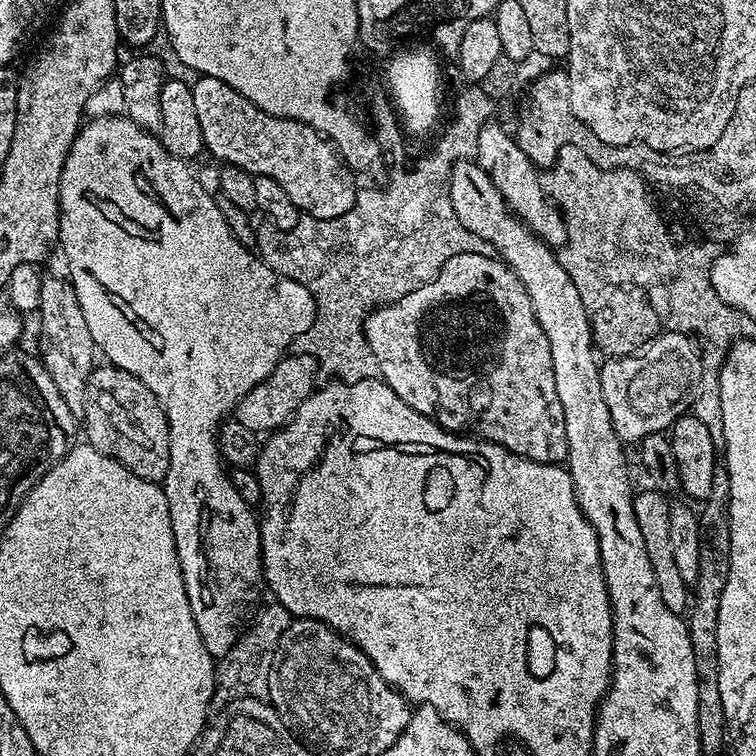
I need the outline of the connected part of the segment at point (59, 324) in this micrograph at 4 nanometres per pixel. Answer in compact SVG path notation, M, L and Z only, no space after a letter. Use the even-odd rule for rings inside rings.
M45 275L42 279L38 317L40 316L40 332L44 335L44 341L41 342L39 351L50 378L54 378L54 386L58 386L58 394L66 398L66 406L70 406L72 413L80 418L84 415L88 375L94 367L92 359L98 356L98 349L90 334L90 326L86 326L86 314L82 314L82 306L71 279L61 276Z

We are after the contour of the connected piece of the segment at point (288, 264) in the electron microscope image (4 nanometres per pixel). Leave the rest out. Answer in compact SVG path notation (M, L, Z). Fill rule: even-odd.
M388 184L383 192L379 192L376 188L361 187L356 193L356 205L350 210L346 210L346 214L342 214L338 218L319 220L313 216L301 215L298 226L294 226L294 230L282 230L277 224L271 222L257 223L254 248L260 259L269 264L277 274L306 286L306 290L310 290L310 294L316 303L314 322L294 342L295 351L309 352L323 371L325 368L326 371L333 372L336 375L333 377L344 382L351 382L375 377L378 372L376 358L364 333L364 320L368 317L369 311L374 308L381 308L384 304L393 304L398 298L406 298L406 294L418 290L423 284L434 279L442 270L442 266L446 266L446 262L450 262L450 258L454 258L458 254L470 254L468 248L480 248L481 240L482 238L478 238L478 234L474 234L470 230L466 232L432 232L432 184L420 184L420 188L416 188L416 184L400 184L400 188L394 188ZM404 200L408 200L408 204L412 204L412 208L396 208L396 216L388 216L388 204L404 204Z

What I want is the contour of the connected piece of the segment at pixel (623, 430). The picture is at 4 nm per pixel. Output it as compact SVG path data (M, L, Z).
M671 330L661 331L660 335L647 345L648 361L633 374L632 377L622 379L618 386L608 392L606 406L610 406L610 414L620 434L620 439L628 442L633 436L633 441L638 442L651 432L664 432L671 429L672 423L682 415L685 415L693 407L693 397L702 383L702 375L706 367L701 360L701 345L691 335L674 332Z

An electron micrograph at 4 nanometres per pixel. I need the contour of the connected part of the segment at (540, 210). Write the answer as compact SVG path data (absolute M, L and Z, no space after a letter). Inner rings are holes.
M493 122L485 124L478 136L474 160L488 169L490 178L498 186L508 207L539 240L544 240L549 246L563 246L567 242L567 226L564 224L563 213L550 199L545 185L540 185L541 173L518 146L515 135L509 129L507 132L502 125Z

